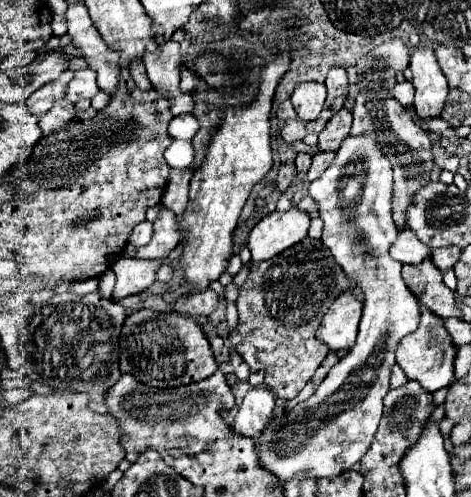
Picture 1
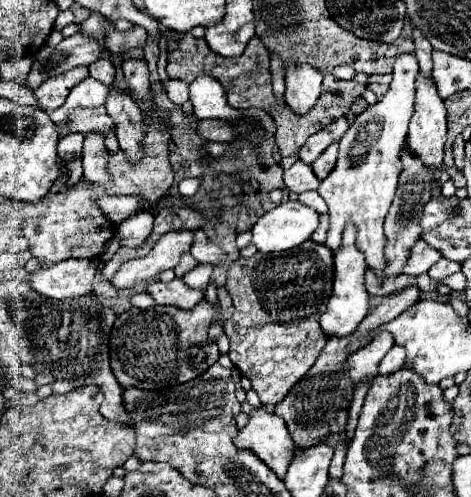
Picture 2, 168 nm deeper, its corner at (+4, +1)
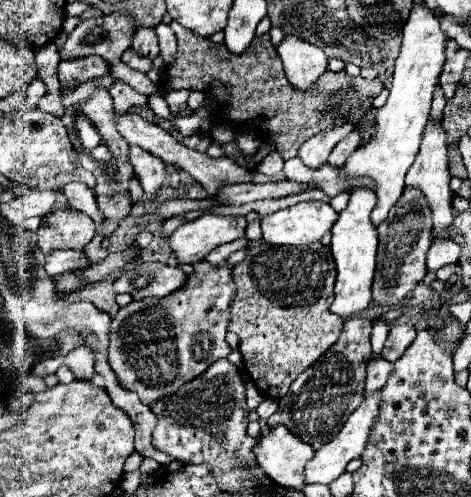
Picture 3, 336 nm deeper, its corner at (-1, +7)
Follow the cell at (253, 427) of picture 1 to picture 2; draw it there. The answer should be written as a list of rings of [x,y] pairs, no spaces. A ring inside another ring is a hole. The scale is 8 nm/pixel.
[[[265,406],[257,408],[249,424],[239,430],[235,444],[241,450],[251,450],[261,462],[265,462],[281,480],[287,474],[287,468],[297,452],[293,438],[281,418],[267,412]]]

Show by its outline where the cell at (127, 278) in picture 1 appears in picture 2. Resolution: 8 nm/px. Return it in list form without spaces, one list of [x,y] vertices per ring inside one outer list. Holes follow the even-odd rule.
[[[177,230],[165,234],[155,248],[137,260],[125,262],[119,272],[113,278],[115,288],[131,288],[137,282],[145,282],[151,278],[157,278],[163,270],[175,268],[179,264],[179,258],[189,252],[193,244],[193,232],[191,230]]]

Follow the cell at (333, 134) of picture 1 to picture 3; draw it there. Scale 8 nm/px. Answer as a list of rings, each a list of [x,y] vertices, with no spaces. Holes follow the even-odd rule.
[[[342,124],[338,128],[330,128],[326,132],[318,132],[318,136],[312,136],[310,140],[306,140],[300,146],[298,156],[302,158],[302,162],[310,168],[320,168],[322,164],[326,164],[328,154],[332,152],[332,148],[354,130],[352,124]]]

